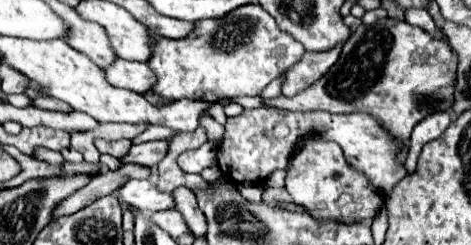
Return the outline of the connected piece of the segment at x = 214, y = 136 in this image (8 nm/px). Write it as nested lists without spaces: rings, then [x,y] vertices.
[[[202,116],[202,118],[200,118],[200,124],[208,130],[208,140],[210,140],[210,142],[218,144],[218,142],[222,140],[224,126],[222,126],[222,124],[218,124],[214,118],[206,118],[206,116]]]

